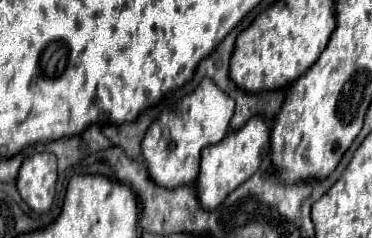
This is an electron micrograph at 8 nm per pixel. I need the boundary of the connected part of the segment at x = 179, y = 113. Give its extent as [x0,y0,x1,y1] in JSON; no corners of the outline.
[141,79,235,189]

